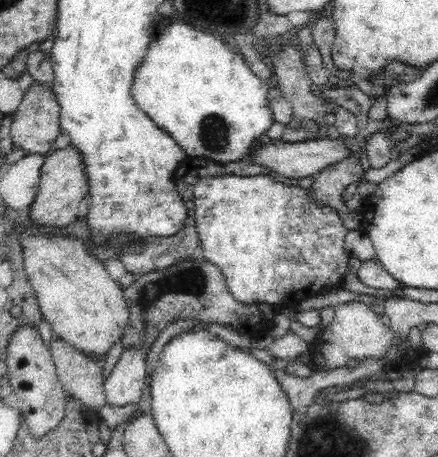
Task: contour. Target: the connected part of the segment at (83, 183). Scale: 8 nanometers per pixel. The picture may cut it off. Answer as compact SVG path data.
M71 148L51 152L45 155L45 163L40 169L38 190L31 204L29 217L35 227L65 227L72 224L77 217L77 207L86 196L88 185L84 174L81 152Z

